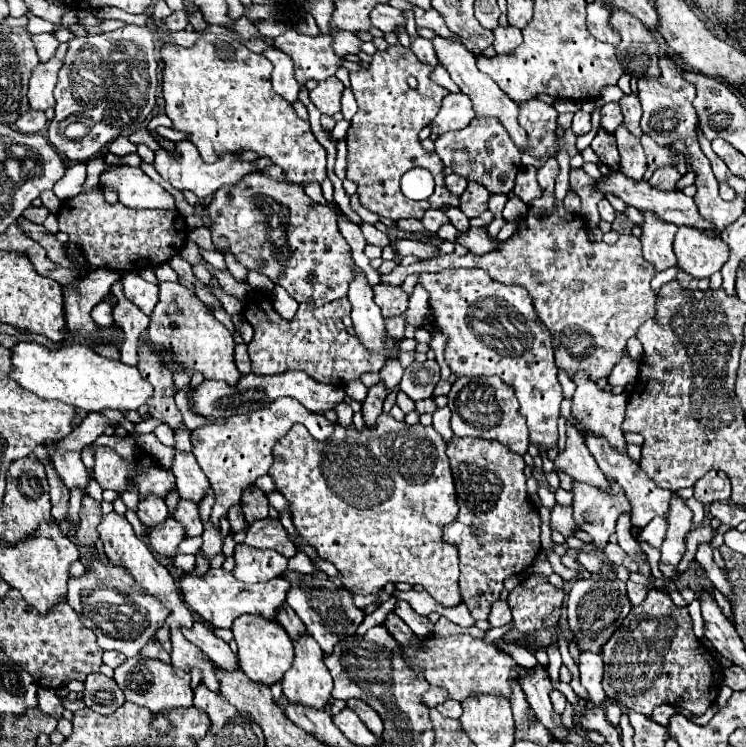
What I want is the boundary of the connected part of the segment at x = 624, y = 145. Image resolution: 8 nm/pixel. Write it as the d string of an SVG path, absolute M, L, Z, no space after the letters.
M620 125L614 133L618 151L620 151L620 171L632 181L642 181L646 173L646 155L640 145L640 139L634 139L624 125Z

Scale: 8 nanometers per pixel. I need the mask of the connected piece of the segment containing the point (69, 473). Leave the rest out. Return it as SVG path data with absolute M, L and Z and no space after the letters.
M66 451L66 453L58 453L58 455L52 455L52 463L62 479L62 483L68 487L68 489L80 489L82 495L86 495L86 485L90 481L90 475L88 475L88 469L84 467L82 459L80 459L80 453L72 453L72 451Z

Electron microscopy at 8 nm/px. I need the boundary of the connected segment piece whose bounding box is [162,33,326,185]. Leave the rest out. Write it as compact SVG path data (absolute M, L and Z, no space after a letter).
M202 33L200 39L184 49L178 45L162 45L162 59L164 59L164 101L166 101L166 115L172 119L174 129L188 133L190 141L198 147L200 157L206 163L214 163L224 153L238 153L250 149L258 153L258 157L268 157L274 165L284 169L286 181L304 185L326 179L326 149L314 137L310 123L300 119L290 103L274 93L270 83L272 63L258 53L246 49L240 41L228 39L224 35Z

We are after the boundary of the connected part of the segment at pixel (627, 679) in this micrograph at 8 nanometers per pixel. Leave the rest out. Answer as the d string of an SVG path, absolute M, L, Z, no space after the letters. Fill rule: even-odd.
M650 589L646 599L632 607L622 627L602 649L602 659L606 697L648 719L654 707L664 703L676 703L692 715L702 715L716 701L722 687L720 663L696 639L688 607L674 605L662 589Z

